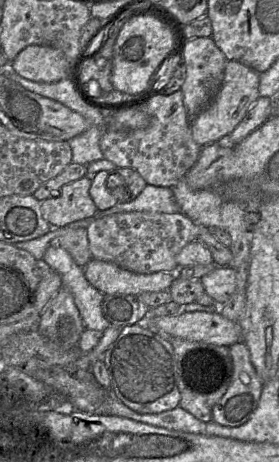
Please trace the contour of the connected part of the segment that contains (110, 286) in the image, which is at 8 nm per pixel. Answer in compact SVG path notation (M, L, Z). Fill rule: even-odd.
M91 259L84 268L88 282L105 294L134 294L168 290L176 273L138 274L118 265Z

